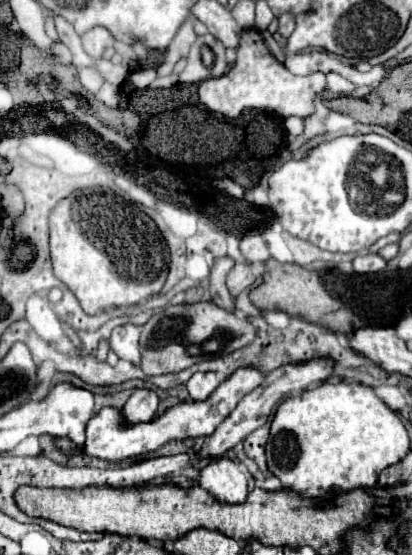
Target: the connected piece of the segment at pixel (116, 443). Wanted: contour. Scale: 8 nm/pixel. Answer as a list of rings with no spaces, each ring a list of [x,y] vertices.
[[[246,367],[246,369],[238,369],[230,379],[226,379],[212,395],[208,401],[200,401],[200,403],[178,403],[176,407],[168,409],[160,419],[150,421],[150,423],[140,423],[134,427],[124,427],[122,425],[122,417],[118,409],[112,407],[104,407],[100,413],[96,413],[86,429],[86,445],[82,449],[82,453],[98,457],[98,459],[106,459],[106,461],[122,461],[128,457],[138,457],[144,453],[152,453],[156,449],[160,449],[164,443],[178,439],[184,441],[186,437],[200,437],[200,435],[212,435],[214,429],[218,427],[218,423],[222,423],[238,405],[238,401],[250,393],[252,389],[256,389],[264,379],[264,373],[260,373],[258,369]]]

